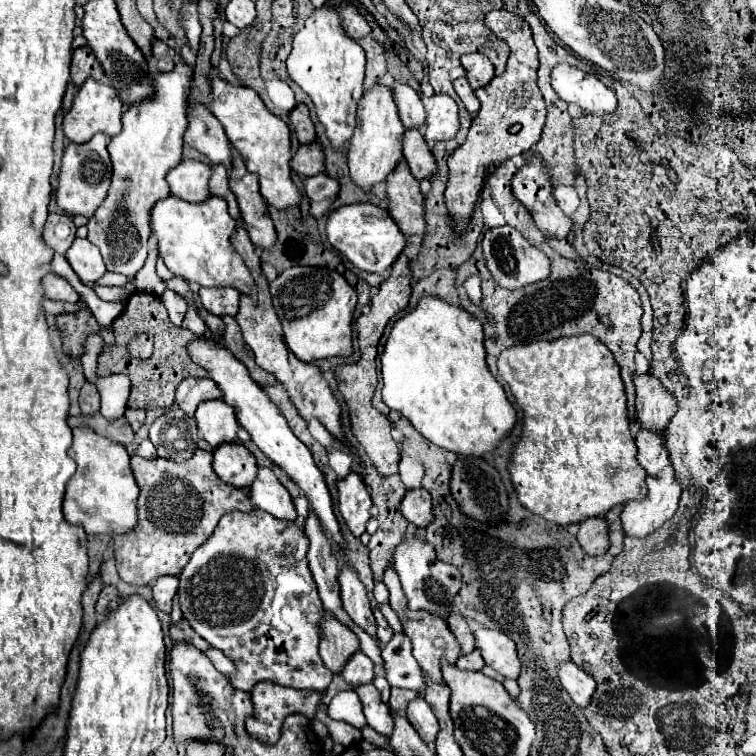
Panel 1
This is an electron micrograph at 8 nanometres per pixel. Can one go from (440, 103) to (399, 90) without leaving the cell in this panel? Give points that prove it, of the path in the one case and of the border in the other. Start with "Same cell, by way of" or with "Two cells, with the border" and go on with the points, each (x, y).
Two cells, with the border (420, 130), (425, 126), (425, 121), (427, 120), (427, 112), (424, 103), (422, 102), (421, 95)

